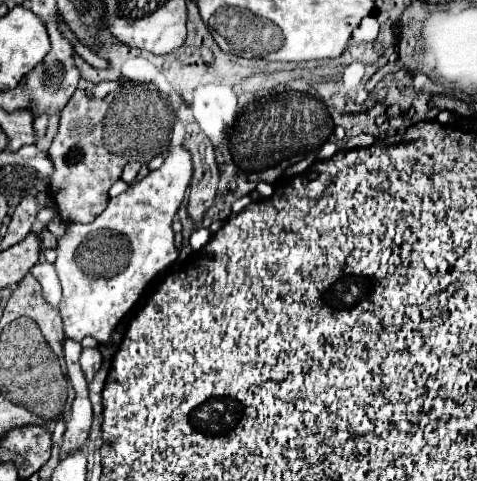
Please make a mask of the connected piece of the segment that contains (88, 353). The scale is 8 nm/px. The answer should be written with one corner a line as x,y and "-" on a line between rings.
83,349
79,363
81,363
81,369
83,369
87,381
91,381
95,377
95,373
99,371
99,367
101,367
101,353
99,353
99,349

